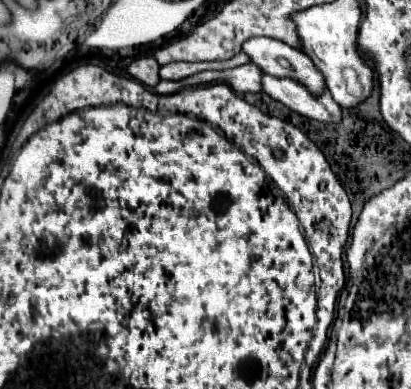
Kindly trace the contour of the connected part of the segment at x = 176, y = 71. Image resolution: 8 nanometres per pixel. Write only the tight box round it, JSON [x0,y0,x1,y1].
[160,52,250,80]

